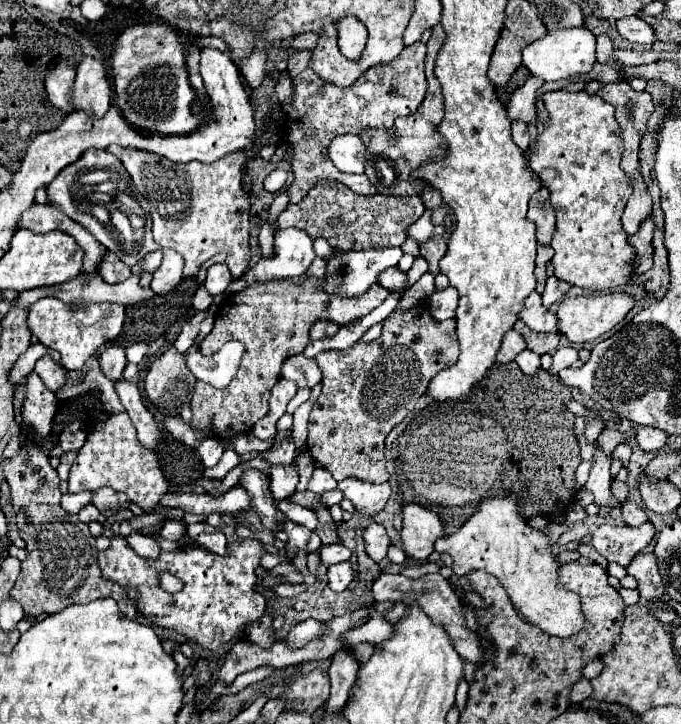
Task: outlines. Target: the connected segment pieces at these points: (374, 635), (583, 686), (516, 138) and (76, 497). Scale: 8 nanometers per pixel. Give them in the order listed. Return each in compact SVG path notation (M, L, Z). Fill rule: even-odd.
M372 611L372 617L366 625L346 633L346 643L354 645L354 643L360 643L360 641L370 641L370 643L378 645L378 643L390 639L394 633L396 633L394 625L388 619L382 619L381 614Z
M582 677L582 679L578 679L578 681L572 685L570 701L572 701L572 703L580 703L580 701L588 699L590 693L592 693L592 685L590 685L590 681L588 681L586 677Z
M512 121L512 139L523 151L529 148L531 138L526 123Z
M66 493L61 498L61 506L68 514L78 513L84 505L88 505L92 499L92 493Z

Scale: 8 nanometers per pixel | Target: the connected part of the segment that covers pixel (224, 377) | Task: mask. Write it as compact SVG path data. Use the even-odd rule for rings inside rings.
M226 345L212 357L204 357L198 351L198 347L190 347L184 355L186 355L186 365L190 367L190 371L194 373L194 377L198 381L208 383L216 389L224 389L234 379L234 353L232 351L234 349L232 347L228 349L228 345ZM226 365L228 365L228 371L222 373Z

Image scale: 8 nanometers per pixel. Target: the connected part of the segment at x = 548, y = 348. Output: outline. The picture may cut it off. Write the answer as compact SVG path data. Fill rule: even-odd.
M518 321L514 325L514 329L526 339L526 345L530 351L538 353L538 355L544 355L544 353L554 353L558 349L558 339L560 339L560 333L536 333L532 329L526 327L524 321Z

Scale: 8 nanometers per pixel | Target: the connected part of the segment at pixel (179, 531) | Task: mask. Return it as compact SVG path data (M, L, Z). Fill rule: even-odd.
M172 519L172 521L166 521L166 525L162 525L158 531L154 531L170 541L180 541L186 533L186 525L180 521L180 519Z

